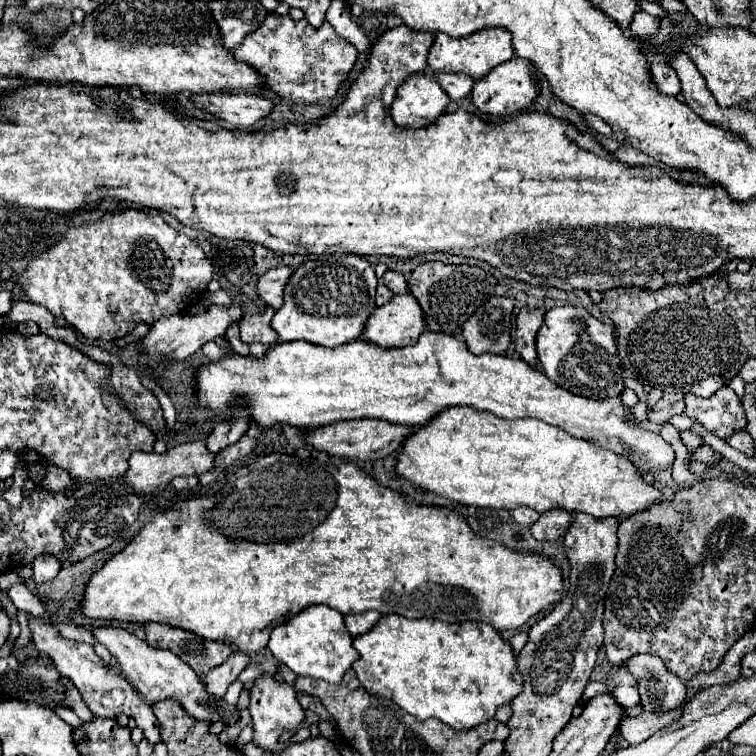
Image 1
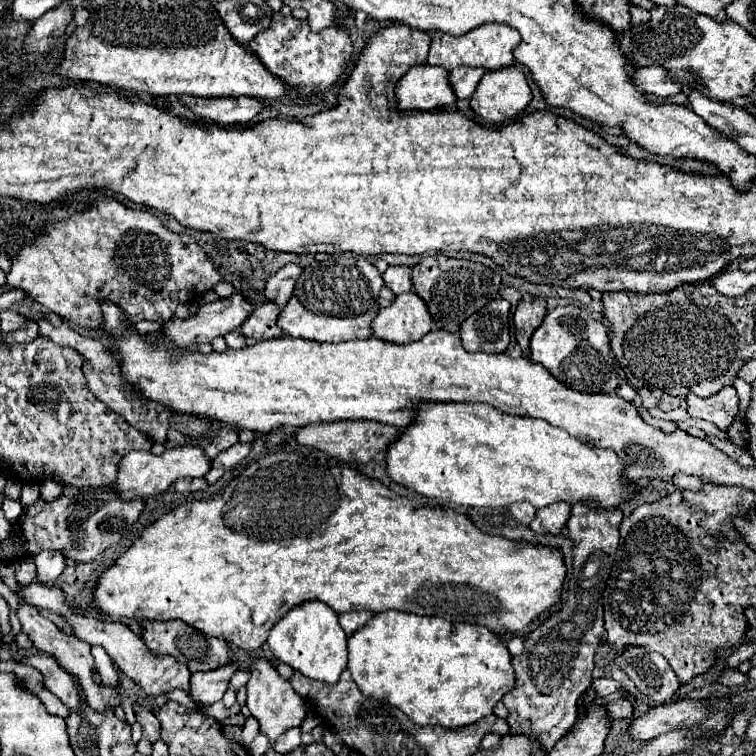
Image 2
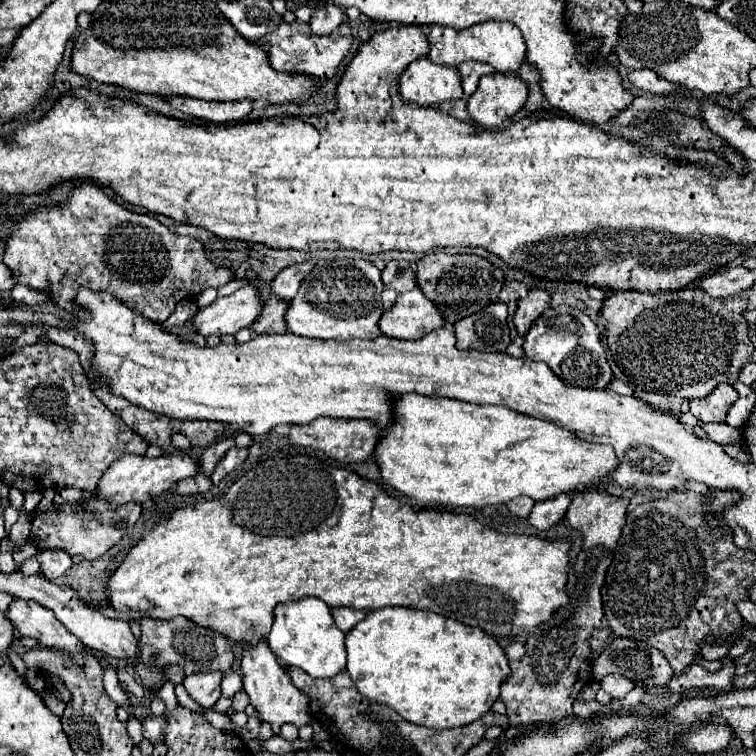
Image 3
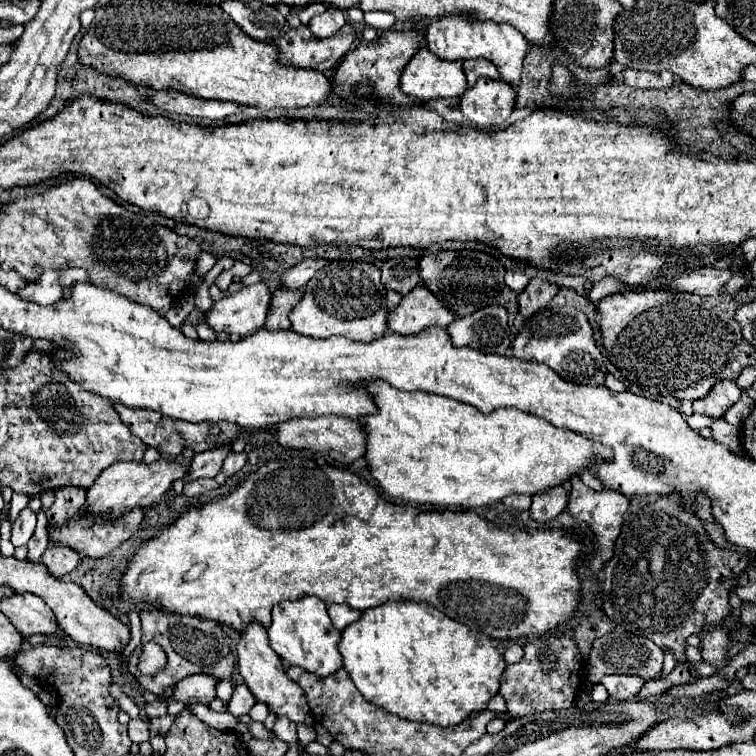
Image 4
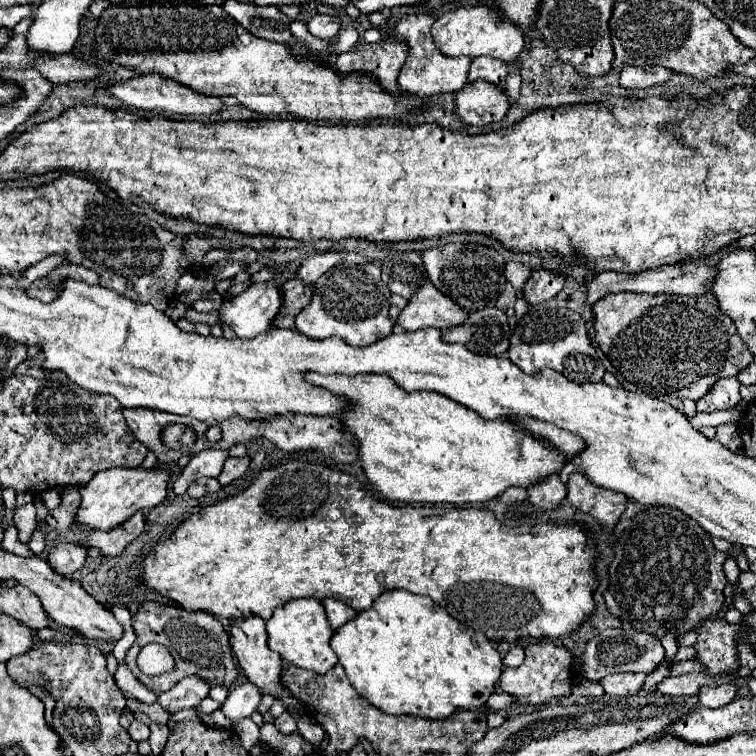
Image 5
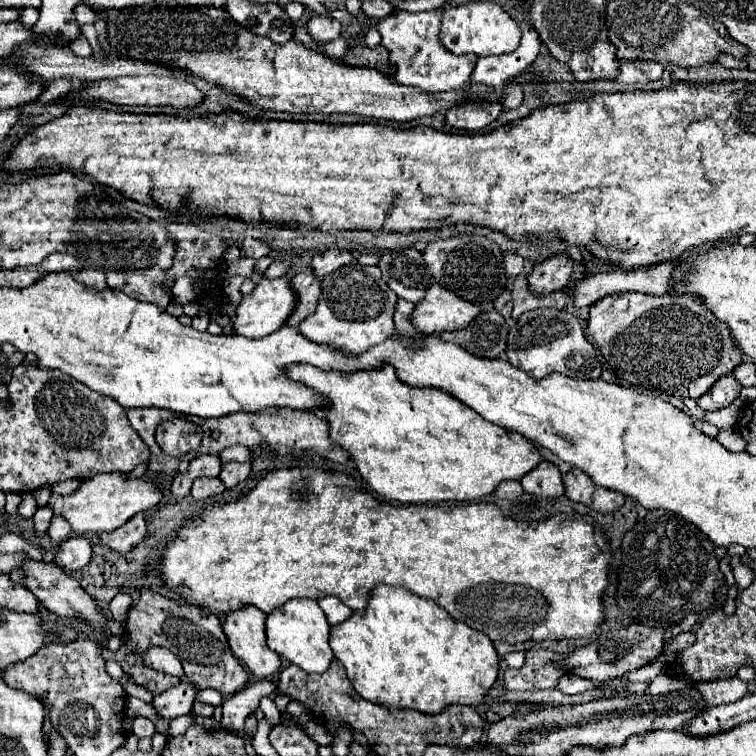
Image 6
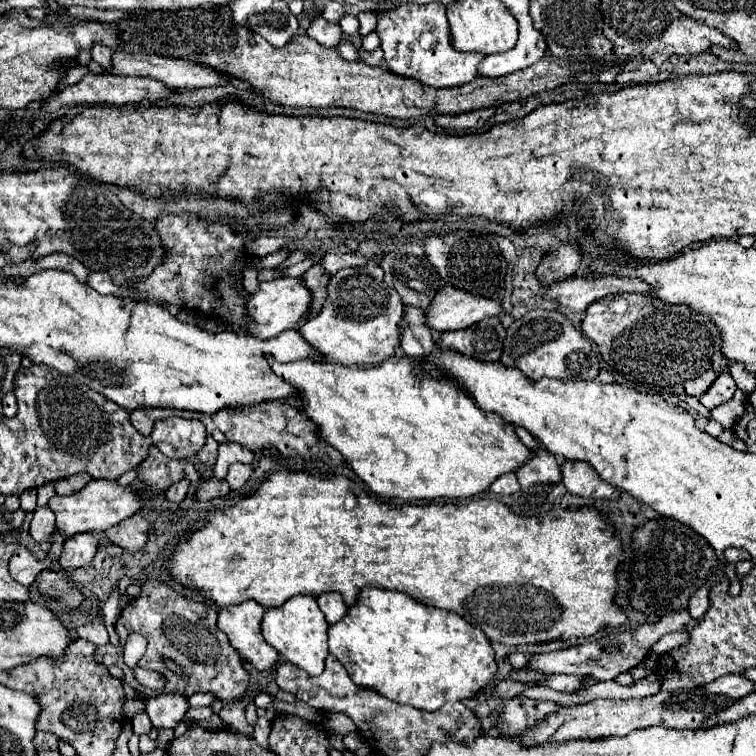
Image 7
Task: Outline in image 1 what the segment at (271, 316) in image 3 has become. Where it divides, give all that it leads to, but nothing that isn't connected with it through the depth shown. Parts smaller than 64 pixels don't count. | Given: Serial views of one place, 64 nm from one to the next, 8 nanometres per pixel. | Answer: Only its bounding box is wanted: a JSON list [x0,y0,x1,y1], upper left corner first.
[240,308,276,344]

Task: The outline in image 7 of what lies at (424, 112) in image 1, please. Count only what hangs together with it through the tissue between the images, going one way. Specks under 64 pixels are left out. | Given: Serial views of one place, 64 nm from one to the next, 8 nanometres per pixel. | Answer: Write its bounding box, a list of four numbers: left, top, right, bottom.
[376,2,484,88]

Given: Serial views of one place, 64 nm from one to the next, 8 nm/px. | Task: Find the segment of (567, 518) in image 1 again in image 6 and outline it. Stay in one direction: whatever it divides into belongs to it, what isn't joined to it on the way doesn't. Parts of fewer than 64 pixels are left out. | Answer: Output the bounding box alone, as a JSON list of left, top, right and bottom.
[520,462,564,498]

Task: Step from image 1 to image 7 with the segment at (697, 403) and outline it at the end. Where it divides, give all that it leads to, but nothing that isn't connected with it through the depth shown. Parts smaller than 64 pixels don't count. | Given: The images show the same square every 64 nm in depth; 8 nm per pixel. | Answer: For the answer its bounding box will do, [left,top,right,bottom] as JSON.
[700,372,736,410]

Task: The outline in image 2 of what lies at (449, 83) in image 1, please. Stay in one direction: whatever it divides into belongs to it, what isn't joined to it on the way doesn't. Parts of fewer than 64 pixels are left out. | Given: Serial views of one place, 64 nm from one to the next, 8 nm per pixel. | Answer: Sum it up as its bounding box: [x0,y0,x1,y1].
[448,68,486,98]

